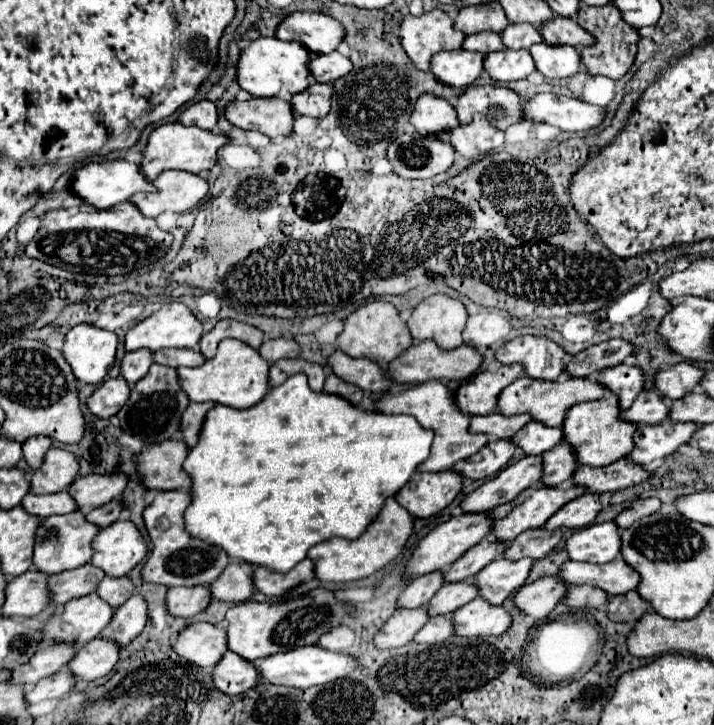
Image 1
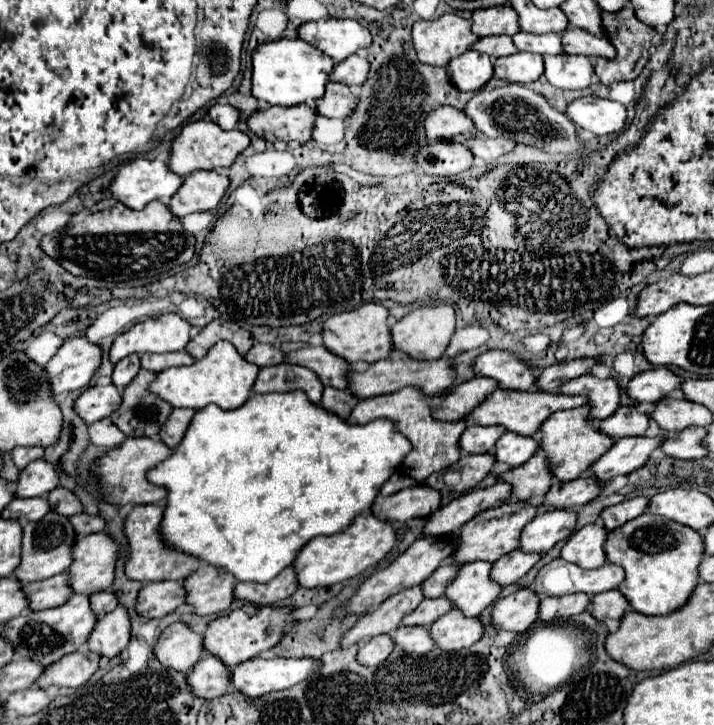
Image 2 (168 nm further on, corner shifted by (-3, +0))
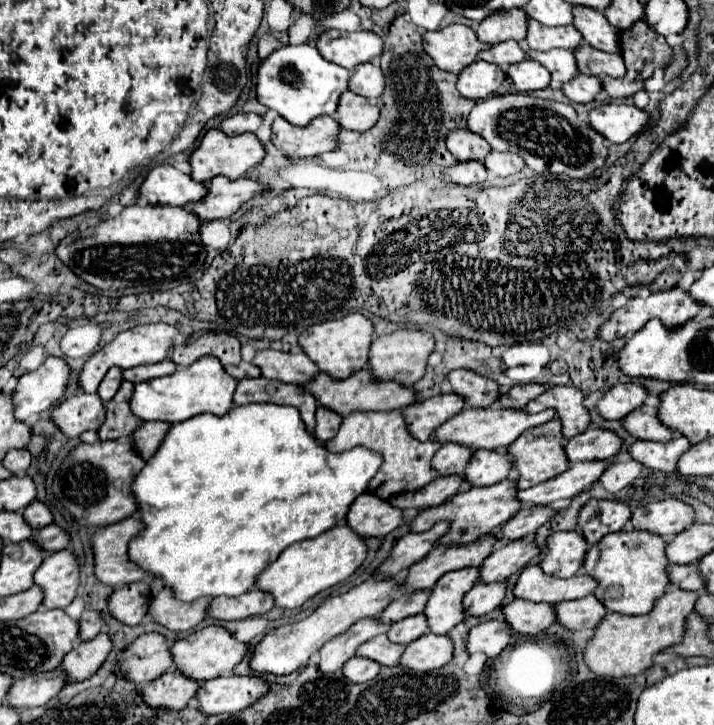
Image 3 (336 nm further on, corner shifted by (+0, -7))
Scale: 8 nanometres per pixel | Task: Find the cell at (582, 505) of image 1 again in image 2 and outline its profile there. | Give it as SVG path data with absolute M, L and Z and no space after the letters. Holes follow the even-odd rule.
M550 509L542 511L534 521L530 521L520 537L522 551L550 551L558 541L568 539L576 531L578 515L572 509Z

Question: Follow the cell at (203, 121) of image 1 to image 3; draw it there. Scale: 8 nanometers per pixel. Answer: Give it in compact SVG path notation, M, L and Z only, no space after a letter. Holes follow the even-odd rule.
M235 114L235 116L229 116L223 120L221 124L221 130L229 136L235 136L235 134L245 134L245 132L255 132L259 126L263 124L263 116L259 114Z

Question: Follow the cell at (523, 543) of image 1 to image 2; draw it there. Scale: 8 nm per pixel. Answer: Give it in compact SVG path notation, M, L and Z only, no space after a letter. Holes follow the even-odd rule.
M514 549L500 557L500 561L492 567L492 579L500 585L516 583L526 571L530 571L542 559L540 553L522 553L522 549Z

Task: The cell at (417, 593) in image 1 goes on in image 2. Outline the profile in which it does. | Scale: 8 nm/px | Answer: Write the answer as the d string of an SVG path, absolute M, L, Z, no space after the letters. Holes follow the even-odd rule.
M422 585L404 589L402 593L396 593L396 595L388 597L388 601L384 601L382 605L378 605L370 613L366 613L366 617L360 619L342 637L342 647L348 647L348 645L354 645L354 643L360 643L360 641L368 641L374 635L396 631L400 627L402 619L408 613L412 613L422 599L424 599Z

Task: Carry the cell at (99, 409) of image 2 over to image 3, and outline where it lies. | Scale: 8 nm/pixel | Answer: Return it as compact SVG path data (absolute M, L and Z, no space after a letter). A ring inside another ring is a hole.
M77 392L51 410L51 420L67 438L77 438L81 432L97 430L103 424L105 408L97 394Z

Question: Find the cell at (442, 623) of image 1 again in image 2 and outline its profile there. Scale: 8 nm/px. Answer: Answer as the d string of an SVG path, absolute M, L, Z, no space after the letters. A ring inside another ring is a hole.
M400 627L396 633L392 633L392 639L396 645L402 645L404 651L418 655L426 655L436 645L430 637L428 627Z

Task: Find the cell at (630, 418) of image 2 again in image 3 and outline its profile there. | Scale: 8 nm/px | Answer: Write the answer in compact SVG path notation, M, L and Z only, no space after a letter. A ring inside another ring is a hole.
M597 426L587 428L583 434L567 440L565 456L569 462L591 462L611 460L621 450L621 438L611 430Z

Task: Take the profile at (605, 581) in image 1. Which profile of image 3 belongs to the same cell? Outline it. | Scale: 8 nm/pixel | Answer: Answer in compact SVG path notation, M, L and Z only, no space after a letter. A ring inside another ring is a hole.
M529 564L521 570L519 580L513 588L515 598L531 600L531 602L547 602L557 604L563 600L575 600L593 594L595 580L581 574L571 578L557 578L557 576L545 576L537 564Z

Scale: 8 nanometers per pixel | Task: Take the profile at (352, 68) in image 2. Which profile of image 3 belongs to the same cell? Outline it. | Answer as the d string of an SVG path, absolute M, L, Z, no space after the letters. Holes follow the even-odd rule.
M361 64L357 66L357 70L353 72L351 80L349 80L349 90L369 98L369 100L377 100L383 90L385 90L385 78L379 66L373 64Z

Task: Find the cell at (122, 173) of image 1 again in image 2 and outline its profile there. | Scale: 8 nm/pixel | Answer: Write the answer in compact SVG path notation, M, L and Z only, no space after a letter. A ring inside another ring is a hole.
M134 159L122 165L110 183L110 193L128 209L142 209L150 201L168 201L182 185L164 161Z

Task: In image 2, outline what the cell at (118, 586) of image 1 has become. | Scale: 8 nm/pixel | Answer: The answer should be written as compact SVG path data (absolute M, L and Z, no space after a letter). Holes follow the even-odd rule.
M98 591L90 597L90 605L98 617L104 617L106 613L110 613L112 609L118 607L118 597L110 591Z

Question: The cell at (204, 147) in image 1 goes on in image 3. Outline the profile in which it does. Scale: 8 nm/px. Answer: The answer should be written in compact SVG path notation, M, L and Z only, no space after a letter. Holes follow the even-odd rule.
M209 130L203 136L199 148L191 154L191 166L193 166L191 176L201 182L209 182L215 176L227 176L231 180L237 180L243 174L247 174L251 168L255 168L263 158L265 158L265 148L255 134L227 136L221 130Z

